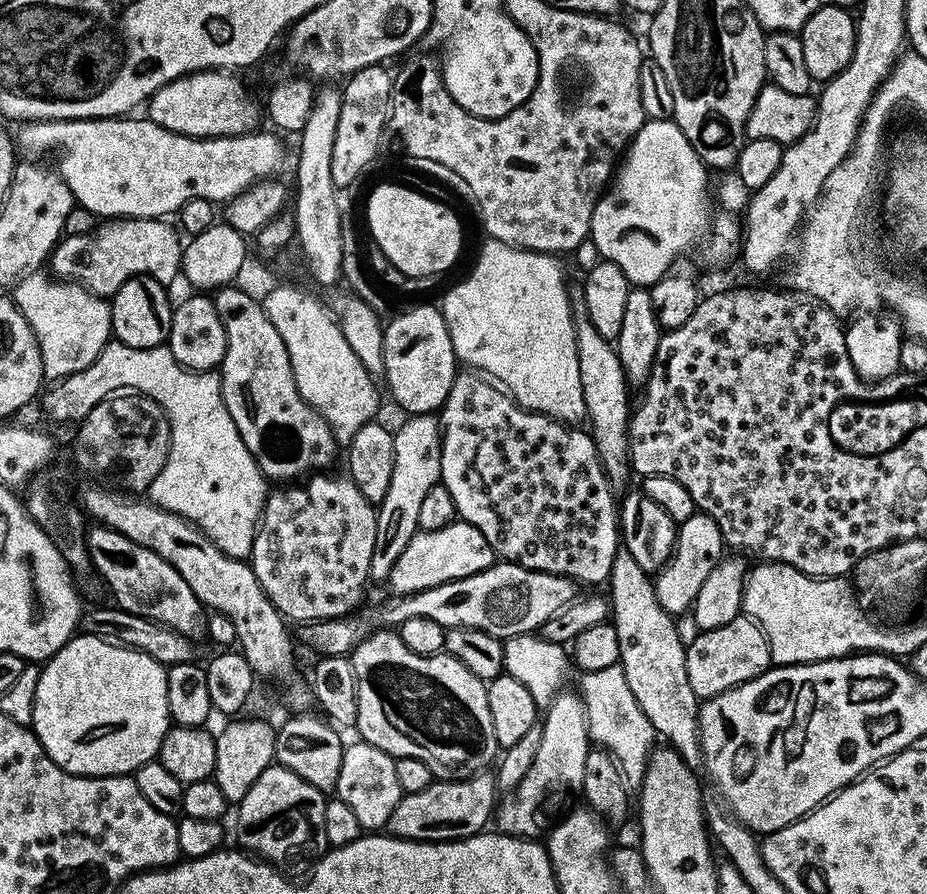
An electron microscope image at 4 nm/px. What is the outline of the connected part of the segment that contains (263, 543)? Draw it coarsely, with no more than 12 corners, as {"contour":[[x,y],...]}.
{"contour":[[351,476],[269,491],[250,557],[289,621],[361,607],[376,508]]}

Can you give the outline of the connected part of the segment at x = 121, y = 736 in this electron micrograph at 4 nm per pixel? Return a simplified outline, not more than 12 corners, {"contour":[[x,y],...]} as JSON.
{"contour":[[77,634],[30,725],[72,776],[127,776],[170,727],[165,665]]}

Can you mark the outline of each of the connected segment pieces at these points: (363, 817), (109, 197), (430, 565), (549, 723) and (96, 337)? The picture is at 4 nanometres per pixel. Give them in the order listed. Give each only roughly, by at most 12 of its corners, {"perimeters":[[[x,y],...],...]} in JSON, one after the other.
{"perimeters":[[[349,743],[334,792],[361,829],[387,825],[402,795],[396,760]],[[147,118],[24,122],[97,218],[227,202],[284,164],[271,131]],[[474,526],[419,531],[387,587],[409,596],[478,574],[494,553]],[[561,691],[542,716],[526,778],[494,813],[506,835],[539,837],[548,795],[580,788],[584,703]],[[37,270],[15,285],[49,381],[110,343],[112,305]]]}

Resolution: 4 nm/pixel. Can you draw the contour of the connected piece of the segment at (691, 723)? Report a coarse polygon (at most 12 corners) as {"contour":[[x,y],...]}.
{"contour":[[624,546],[608,579],[620,665],[639,708],[703,765],[686,644]]}

